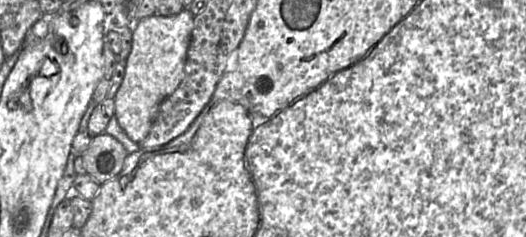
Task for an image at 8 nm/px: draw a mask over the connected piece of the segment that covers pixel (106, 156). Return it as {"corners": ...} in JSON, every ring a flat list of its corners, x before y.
{"corners":[[105,132,96,135,81,153,87,173,100,184,111,180,122,170,127,155,124,146]]}

